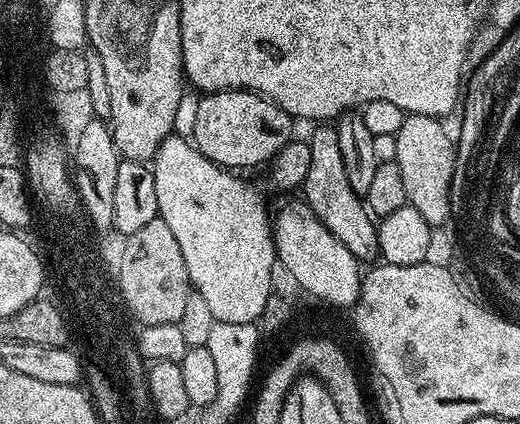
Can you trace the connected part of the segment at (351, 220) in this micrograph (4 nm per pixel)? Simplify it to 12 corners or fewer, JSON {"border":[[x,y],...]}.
{"border":[[334,126],[307,139],[302,198],[360,261],[379,229],[349,185]]}

